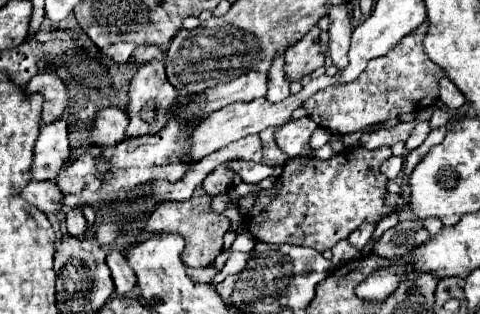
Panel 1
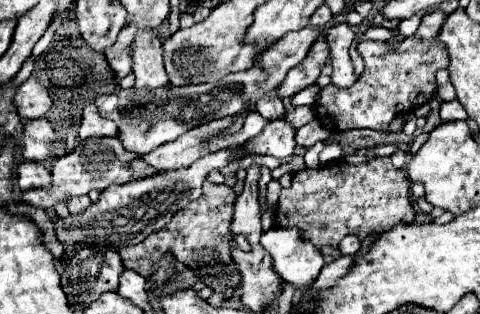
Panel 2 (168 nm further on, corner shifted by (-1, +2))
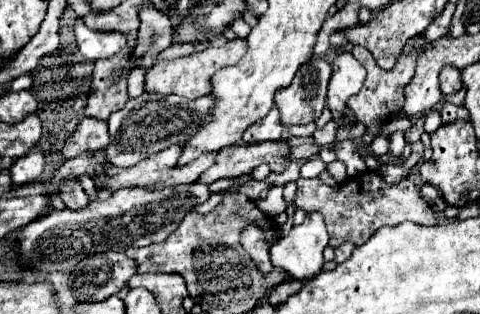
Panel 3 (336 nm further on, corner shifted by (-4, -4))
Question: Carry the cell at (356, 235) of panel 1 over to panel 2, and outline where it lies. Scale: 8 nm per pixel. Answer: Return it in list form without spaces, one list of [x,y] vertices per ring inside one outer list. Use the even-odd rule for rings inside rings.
[[[353,234],[345,236],[341,240],[341,244],[339,244],[339,252],[341,254],[355,254],[359,248],[361,248],[361,240],[357,236],[353,236]]]

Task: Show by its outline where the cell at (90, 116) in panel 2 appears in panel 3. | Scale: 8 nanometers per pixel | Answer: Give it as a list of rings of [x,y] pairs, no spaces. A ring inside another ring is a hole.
[[[84,118],[76,130],[70,134],[62,148],[62,156],[66,160],[78,158],[84,152],[98,152],[106,148],[110,142],[108,136],[108,124],[106,122],[94,122],[94,118]]]

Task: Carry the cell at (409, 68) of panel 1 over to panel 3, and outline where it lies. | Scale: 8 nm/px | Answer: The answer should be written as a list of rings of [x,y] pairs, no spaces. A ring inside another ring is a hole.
[[[422,36],[410,38],[410,44],[406,46],[406,52],[402,54],[402,58],[396,62],[394,70],[390,70],[390,72],[378,68],[376,62],[374,62],[374,56],[372,56],[366,48],[362,48],[362,46],[354,46],[354,48],[352,48],[352,56],[366,68],[368,74],[366,74],[366,80],[364,80],[362,90],[360,90],[356,96],[350,98],[348,106],[350,106],[350,110],[354,110],[358,122],[364,122],[364,124],[366,124],[368,134],[376,136],[376,134],[382,130],[384,122],[388,122],[392,116],[396,116],[396,112],[402,108],[402,102],[404,102],[404,88],[406,88],[406,84],[410,82],[410,78],[414,76],[416,58],[418,58],[420,54],[424,54],[424,50],[426,50],[428,44],[430,44],[430,42],[426,42]],[[416,44],[418,44],[418,50],[414,50]]]

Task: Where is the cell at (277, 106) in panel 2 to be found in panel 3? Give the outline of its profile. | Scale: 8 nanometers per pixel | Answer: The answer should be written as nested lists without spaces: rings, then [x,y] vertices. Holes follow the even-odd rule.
[[[274,108],[264,120],[256,122],[254,126],[250,126],[244,132],[244,142],[248,144],[258,144],[258,142],[272,142],[272,140],[280,140],[284,126],[278,124],[278,110]]]

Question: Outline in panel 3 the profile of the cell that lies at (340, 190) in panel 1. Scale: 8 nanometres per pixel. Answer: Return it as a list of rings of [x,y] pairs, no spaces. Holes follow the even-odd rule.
[[[368,172],[364,176],[352,178],[340,190],[330,188],[320,178],[312,178],[312,180],[300,178],[296,184],[298,184],[296,200],[294,200],[296,206],[306,212],[318,210],[320,214],[324,214],[328,236],[330,236],[330,248],[336,248],[344,242],[362,246],[384,224],[396,226],[406,220],[412,220],[420,226],[436,226],[438,224],[436,212],[432,210],[428,200],[424,200],[420,196],[420,190],[416,188],[416,184],[410,178],[402,180],[400,184],[388,184],[388,182],[384,182],[384,178],[380,174]]]

